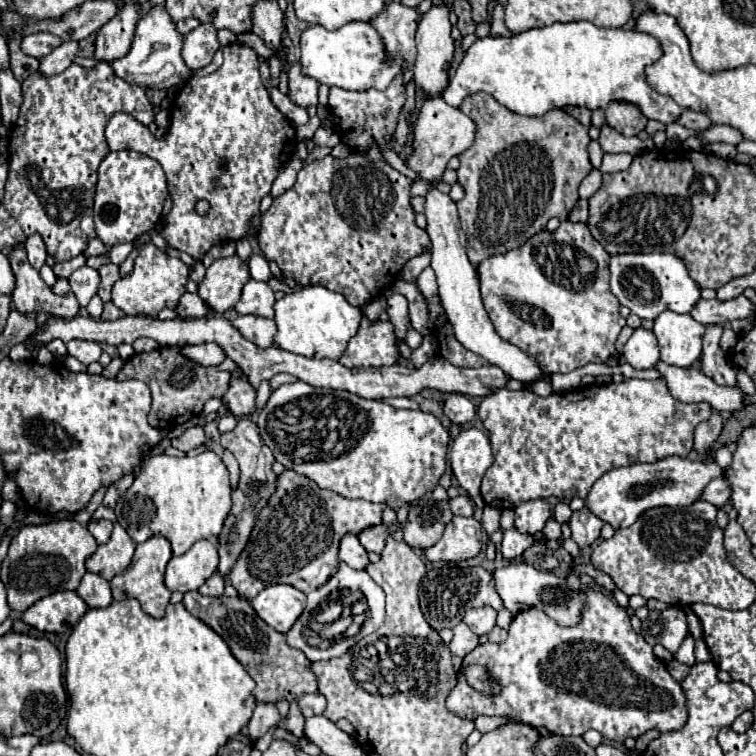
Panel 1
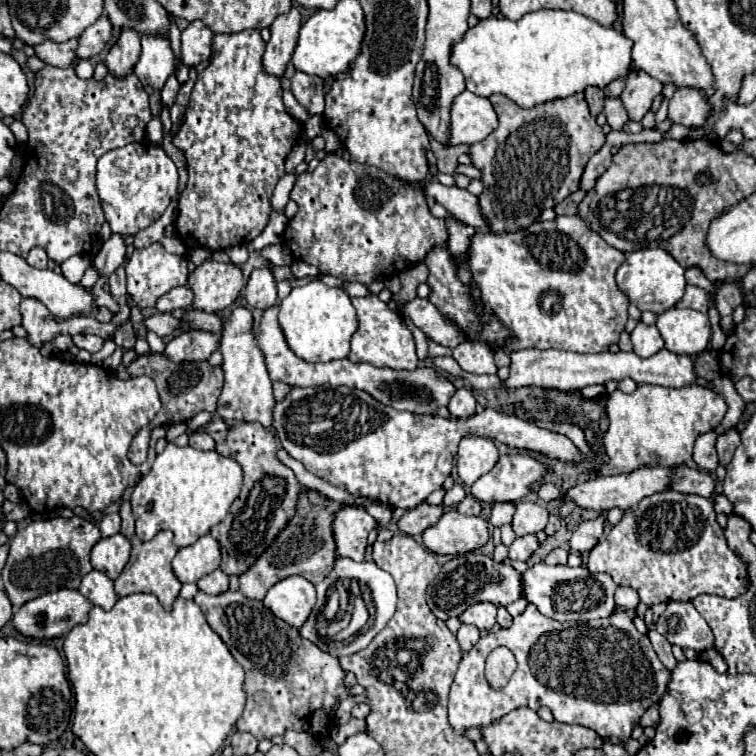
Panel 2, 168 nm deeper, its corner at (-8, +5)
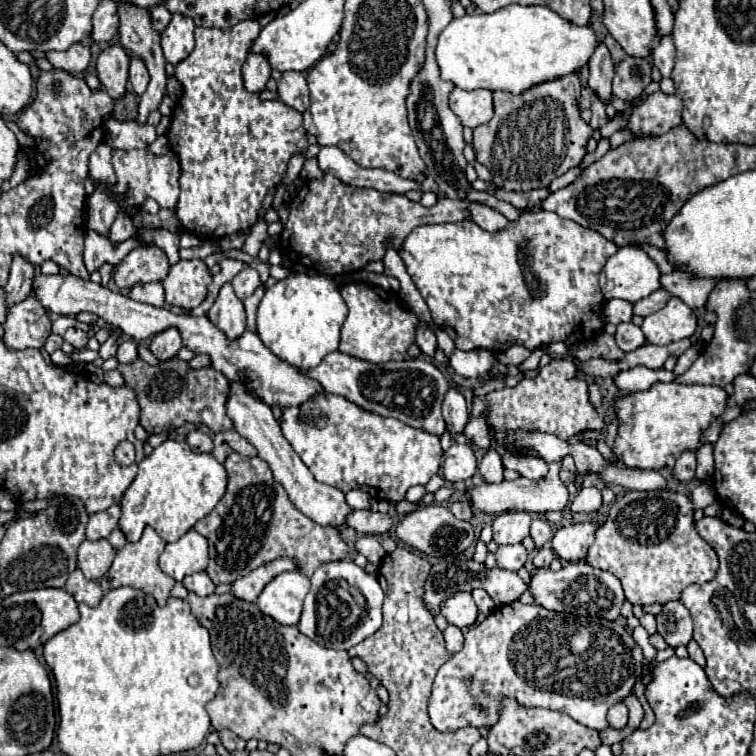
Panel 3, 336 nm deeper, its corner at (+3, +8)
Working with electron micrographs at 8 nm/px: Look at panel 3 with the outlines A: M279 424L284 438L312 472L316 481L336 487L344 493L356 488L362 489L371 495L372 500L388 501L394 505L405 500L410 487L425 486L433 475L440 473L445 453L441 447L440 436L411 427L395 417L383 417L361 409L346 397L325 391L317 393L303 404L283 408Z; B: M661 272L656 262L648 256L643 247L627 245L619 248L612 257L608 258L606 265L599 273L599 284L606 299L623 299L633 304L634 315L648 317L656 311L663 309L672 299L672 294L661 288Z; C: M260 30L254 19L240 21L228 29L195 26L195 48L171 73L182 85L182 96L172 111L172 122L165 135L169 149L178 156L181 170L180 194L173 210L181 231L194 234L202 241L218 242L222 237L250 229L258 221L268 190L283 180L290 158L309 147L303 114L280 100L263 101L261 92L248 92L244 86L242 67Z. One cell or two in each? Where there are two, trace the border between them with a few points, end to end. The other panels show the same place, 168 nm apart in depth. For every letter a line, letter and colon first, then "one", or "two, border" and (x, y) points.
A: one
B: two, border (661, 288), (658, 288), (644, 298), (640, 298), (633, 304)
C: one

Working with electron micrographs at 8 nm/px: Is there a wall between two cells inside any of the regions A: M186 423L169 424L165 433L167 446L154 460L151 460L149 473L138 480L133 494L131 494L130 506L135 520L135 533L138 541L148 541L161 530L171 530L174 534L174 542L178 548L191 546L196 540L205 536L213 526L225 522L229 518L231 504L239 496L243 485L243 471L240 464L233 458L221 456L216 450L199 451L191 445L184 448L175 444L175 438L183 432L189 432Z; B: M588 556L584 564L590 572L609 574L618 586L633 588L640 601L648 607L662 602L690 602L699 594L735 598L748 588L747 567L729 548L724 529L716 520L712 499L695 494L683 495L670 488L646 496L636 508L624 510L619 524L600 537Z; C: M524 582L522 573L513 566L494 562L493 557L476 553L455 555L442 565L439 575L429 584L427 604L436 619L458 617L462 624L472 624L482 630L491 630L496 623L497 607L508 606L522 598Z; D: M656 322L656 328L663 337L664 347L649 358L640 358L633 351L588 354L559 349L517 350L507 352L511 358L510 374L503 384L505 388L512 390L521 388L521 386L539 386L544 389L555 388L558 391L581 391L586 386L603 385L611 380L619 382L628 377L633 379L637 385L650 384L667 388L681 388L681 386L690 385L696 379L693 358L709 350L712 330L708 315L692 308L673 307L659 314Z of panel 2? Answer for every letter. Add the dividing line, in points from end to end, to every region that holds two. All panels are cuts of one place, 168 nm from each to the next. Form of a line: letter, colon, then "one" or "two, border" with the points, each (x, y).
A: one
B: one
C: two, border (497, 605), (491, 601), (478, 601), (469, 605), (457, 616)
D: two, border (663, 347), (673, 352), (684, 352), (692, 358)

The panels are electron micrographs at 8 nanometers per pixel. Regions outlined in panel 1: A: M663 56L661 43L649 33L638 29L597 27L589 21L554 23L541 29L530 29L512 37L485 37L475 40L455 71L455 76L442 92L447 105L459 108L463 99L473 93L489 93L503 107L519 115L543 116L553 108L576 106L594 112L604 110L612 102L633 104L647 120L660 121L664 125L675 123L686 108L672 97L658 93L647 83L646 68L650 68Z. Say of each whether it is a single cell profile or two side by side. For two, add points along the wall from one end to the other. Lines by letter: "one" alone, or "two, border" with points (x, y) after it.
A: one

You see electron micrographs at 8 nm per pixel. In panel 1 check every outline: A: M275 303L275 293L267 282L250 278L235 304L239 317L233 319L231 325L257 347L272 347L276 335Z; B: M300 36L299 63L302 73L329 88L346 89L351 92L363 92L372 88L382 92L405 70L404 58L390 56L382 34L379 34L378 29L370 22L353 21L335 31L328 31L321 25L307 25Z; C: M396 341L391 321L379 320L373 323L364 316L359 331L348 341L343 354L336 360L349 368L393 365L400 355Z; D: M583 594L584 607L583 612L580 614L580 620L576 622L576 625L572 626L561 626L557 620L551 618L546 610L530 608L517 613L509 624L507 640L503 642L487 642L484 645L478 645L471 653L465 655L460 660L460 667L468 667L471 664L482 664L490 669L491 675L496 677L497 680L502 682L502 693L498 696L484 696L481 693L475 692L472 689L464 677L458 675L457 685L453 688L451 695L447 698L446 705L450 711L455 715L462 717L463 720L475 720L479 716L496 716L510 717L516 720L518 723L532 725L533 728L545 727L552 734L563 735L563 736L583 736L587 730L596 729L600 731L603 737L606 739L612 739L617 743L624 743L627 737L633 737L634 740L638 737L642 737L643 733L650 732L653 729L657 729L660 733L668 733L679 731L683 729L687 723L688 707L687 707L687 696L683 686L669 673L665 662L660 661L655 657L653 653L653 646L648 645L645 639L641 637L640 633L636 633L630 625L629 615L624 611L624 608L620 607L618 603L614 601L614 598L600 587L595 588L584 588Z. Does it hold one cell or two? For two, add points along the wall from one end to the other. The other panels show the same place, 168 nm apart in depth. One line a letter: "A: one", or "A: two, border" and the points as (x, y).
A: two, border (239, 314), (258, 314), (273, 319)
B: one
C: one
D: one

